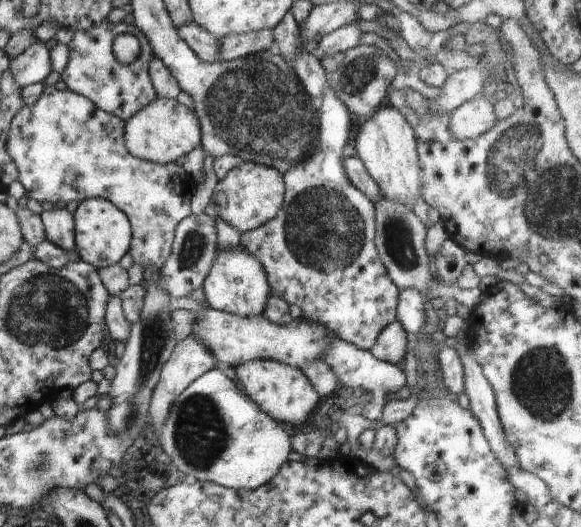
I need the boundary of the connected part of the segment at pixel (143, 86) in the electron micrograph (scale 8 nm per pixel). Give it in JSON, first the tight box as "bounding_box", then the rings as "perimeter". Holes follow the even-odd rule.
{"bounding_box":[61,22,157,122],"perimeter":[[[104,22],[93,28],[76,30],[67,46],[70,55],[61,79],[68,90],[87,97],[99,110],[115,115],[125,122],[157,98],[149,76],[150,60],[155,55],[142,30],[133,24],[119,22],[112,25]],[[121,33],[130,33],[140,42],[139,56],[128,65],[121,65],[112,52],[112,42]]]}

